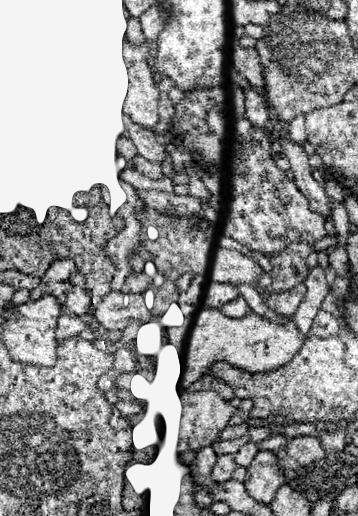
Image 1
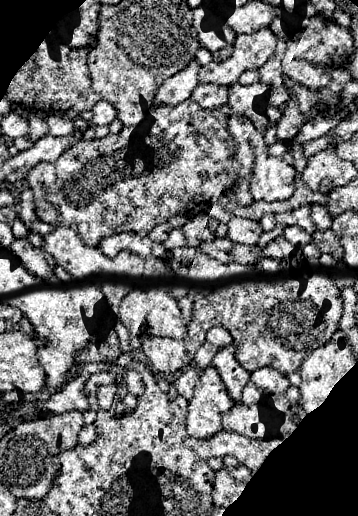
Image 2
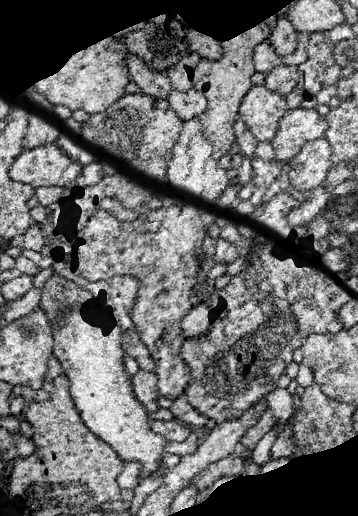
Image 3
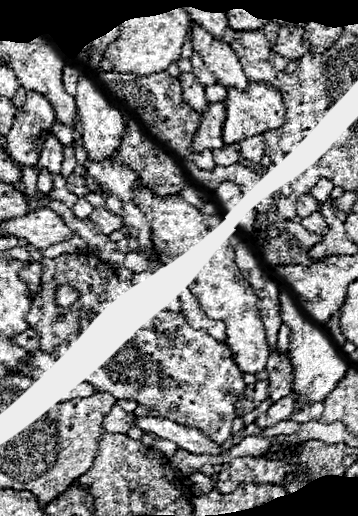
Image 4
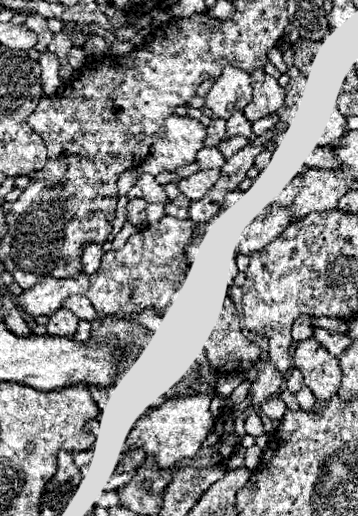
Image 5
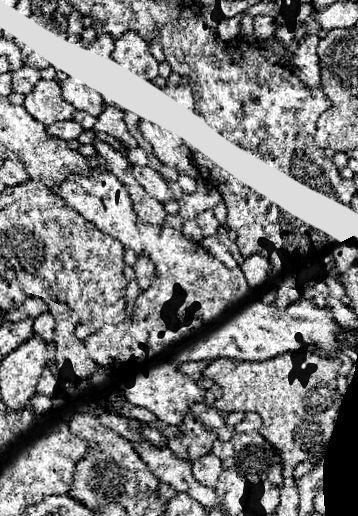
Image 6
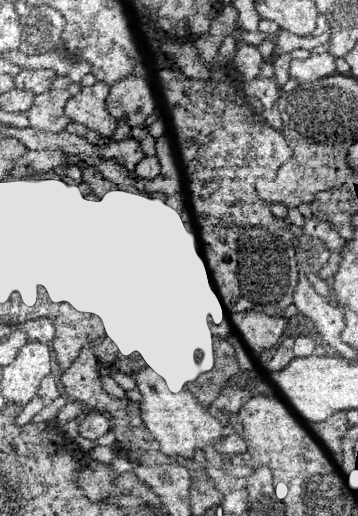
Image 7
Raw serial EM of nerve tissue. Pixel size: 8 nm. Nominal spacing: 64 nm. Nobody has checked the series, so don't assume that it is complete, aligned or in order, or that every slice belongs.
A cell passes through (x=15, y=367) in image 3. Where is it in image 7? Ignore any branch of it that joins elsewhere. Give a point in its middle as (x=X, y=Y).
(x=174, y=419)

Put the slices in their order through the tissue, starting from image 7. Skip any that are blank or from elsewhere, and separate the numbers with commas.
7, 5, 6, 3, 2, 4, 1

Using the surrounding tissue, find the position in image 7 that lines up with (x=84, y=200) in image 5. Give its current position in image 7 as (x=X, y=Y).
(x=214, y=232)

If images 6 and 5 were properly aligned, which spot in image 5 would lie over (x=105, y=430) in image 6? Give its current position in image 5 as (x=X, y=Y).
(x=222, y=479)

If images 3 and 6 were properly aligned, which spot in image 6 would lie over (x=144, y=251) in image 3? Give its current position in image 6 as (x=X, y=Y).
(x=165, y=292)

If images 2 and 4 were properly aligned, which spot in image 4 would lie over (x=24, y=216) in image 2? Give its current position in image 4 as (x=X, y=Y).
(x=257, y=406)

